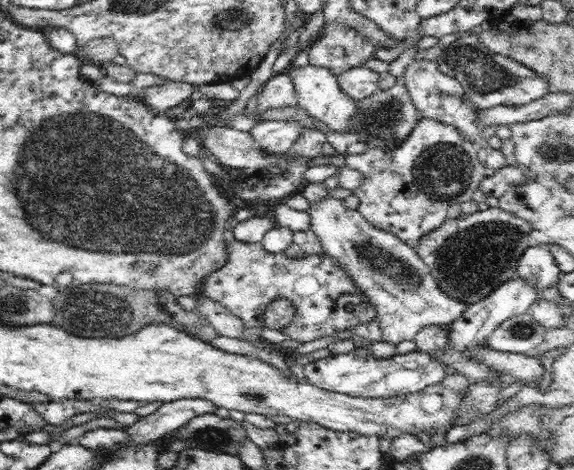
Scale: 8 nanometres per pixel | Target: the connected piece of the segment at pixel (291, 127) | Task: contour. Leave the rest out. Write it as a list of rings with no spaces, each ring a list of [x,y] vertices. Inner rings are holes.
[[[261,121],[248,132],[266,153],[286,154],[304,128],[294,121]]]

